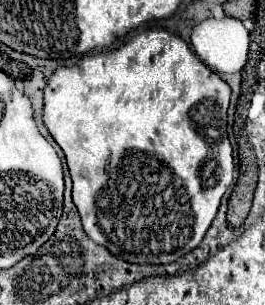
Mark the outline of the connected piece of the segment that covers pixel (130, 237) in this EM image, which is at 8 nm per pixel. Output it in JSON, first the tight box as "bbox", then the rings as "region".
{"bbox":[41,28,233,266],"region":[[[163,28],[139,30],[129,38],[125,46],[117,50],[91,54],[75,66],[63,66],[55,70],[55,74],[49,78],[47,88],[45,88],[41,122],[45,124],[53,140],[65,152],[65,160],[67,160],[71,180],[73,180],[73,202],[81,216],[83,230],[93,242],[105,246],[111,254],[119,256],[121,260],[129,264],[163,264],[163,266],[179,260],[181,256],[185,256],[187,252],[199,246],[199,242],[203,240],[205,232],[209,230],[219,210],[223,194],[233,182],[233,148],[227,138],[229,98],[231,98],[231,88],[227,86],[227,82],[221,80],[211,68],[207,68],[183,38]]]}

